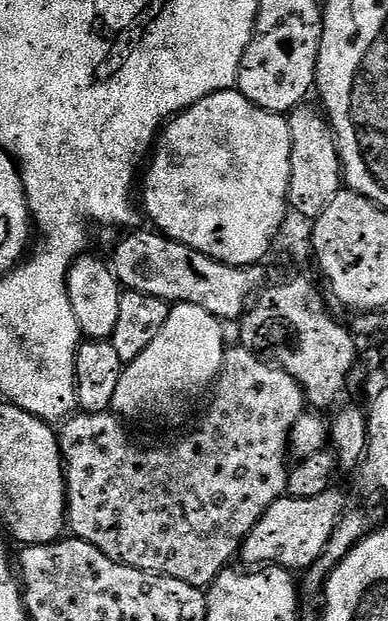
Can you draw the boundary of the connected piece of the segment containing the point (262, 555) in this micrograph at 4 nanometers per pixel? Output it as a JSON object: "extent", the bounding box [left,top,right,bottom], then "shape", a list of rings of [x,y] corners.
{"extent":[238,489,345,573],"shape":[[[336,489],[309,499],[285,497],[274,501],[274,505],[266,509],[258,525],[254,525],[254,529],[250,529],[250,533],[244,538],[244,544],[238,552],[239,558],[244,558],[248,562],[245,564],[252,569],[271,565],[293,573],[303,572],[318,561],[345,511],[344,499]]]}

